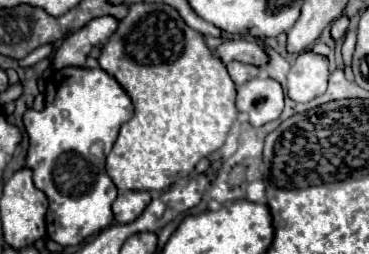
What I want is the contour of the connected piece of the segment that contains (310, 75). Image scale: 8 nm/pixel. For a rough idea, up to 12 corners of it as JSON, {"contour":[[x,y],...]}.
{"contour":[[299,55],[287,75],[287,95],[309,103],[323,95],[329,59]]}

